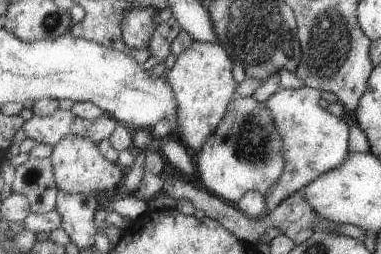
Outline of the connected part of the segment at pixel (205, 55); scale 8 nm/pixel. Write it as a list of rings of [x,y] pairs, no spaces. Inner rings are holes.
[[[194,40],[189,49],[182,51],[166,75],[172,84],[177,99],[177,138],[193,154],[205,147],[208,139],[216,134],[217,125],[228,115],[229,103],[237,97],[238,83],[233,77],[233,66],[229,50],[219,42]]]

